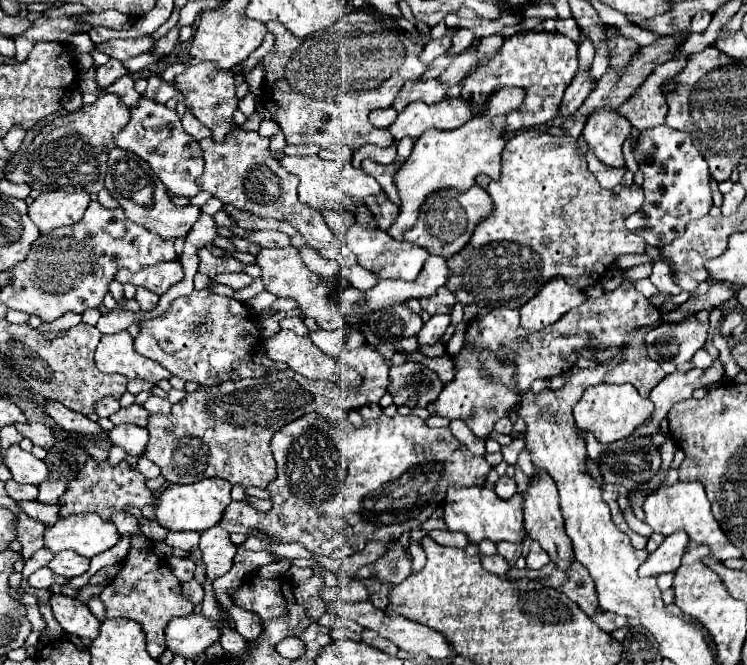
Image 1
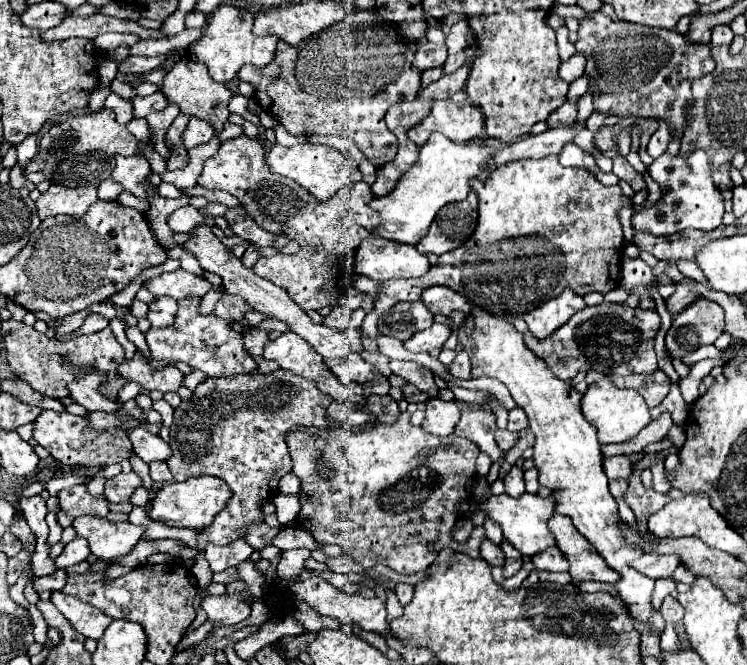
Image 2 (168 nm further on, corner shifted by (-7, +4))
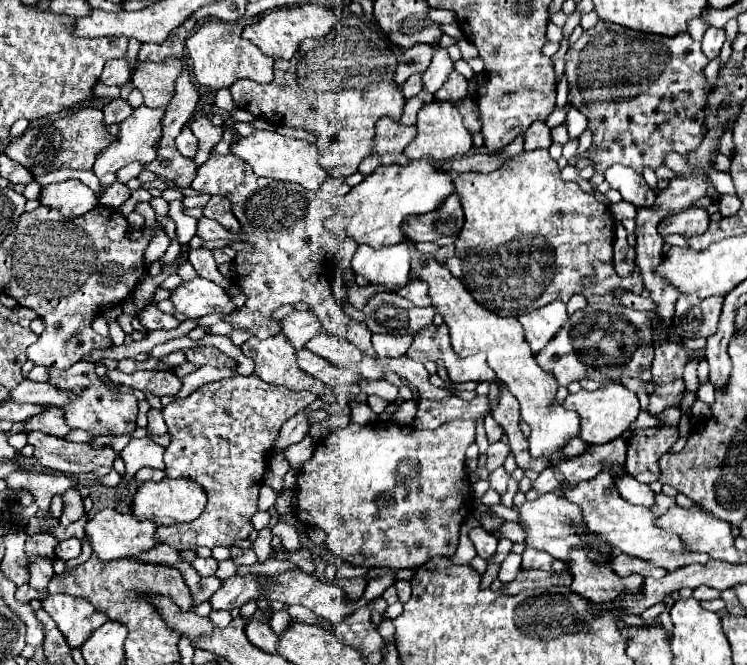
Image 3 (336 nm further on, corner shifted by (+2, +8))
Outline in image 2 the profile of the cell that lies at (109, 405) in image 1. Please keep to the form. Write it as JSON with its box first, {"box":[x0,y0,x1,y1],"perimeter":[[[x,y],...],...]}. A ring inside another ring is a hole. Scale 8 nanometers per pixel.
{"box":[67,373,119,412],"perimeter":[[[96,373],[85,375],[85,378],[79,378],[79,380],[73,380],[67,390],[69,390],[69,398],[75,402],[75,404],[81,404],[85,406],[87,410],[95,412],[95,410],[101,410],[101,412],[115,412],[119,408],[117,402],[109,400],[109,398],[103,398],[103,394],[97,391],[101,381],[106,379]]]}

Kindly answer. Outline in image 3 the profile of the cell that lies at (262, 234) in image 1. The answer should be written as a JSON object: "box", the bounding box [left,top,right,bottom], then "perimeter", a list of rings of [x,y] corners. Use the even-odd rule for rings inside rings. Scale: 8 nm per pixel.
{"box":[204,196,240,234],"perimeter":[[[212,196],[208,200],[208,204],[204,206],[204,216],[212,218],[216,222],[220,222],[228,232],[232,234],[240,234],[240,222],[236,220],[236,216],[232,214],[230,202],[224,196]]]}

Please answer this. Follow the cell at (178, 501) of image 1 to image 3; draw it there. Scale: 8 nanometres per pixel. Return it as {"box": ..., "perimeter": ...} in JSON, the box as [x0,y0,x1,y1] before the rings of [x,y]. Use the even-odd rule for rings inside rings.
{"box":[132,478,206,524],"perimeter":[[[162,478],[160,482],[144,482],[132,504],[134,516],[138,520],[154,520],[154,524],[178,524],[178,522],[192,522],[202,514],[202,508],[206,508],[206,492],[202,492],[202,486],[190,478]]]}

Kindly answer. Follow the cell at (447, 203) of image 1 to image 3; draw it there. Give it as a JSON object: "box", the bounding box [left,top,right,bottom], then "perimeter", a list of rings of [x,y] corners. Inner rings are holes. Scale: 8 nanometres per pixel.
{"box":[402,194,464,246],"perimeter":[[[450,194],[448,200],[434,212],[422,216],[410,216],[402,224],[402,230],[406,238],[414,244],[434,242],[438,246],[446,246],[454,244],[458,232],[462,230],[462,224],[464,224],[464,210],[460,198],[458,194]]]}

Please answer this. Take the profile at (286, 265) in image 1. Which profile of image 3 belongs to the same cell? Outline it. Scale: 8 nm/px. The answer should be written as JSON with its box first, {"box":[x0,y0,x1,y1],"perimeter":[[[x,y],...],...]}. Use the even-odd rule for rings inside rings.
{"box":[192,152,374,356],"perimeter":[[[212,152],[210,158],[196,170],[192,188],[208,192],[212,196],[226,196],[232,204],[234,216],[242,224],[242,234],[232,234],[215,220],[200,218],[196,234],[204,242],[211,238],[222,238],[242,242],[248,240],[256,244],[256,252],[238,252],[238,256],[234,258],[236,280],[246,294],[244,308],[236,314],[226,316],[226,320],[234,328],[254,330],[256,338],[260,340],[277,335],[280,333],[279,321],[272,318],[272,312],[282,304],[306,302],[310,304],[310,310],[316,312],[316,316],[320,318],[324,332],[340,334],[348,342],[356,344],[362,352],[374,356],[370,330],[364,324],[348,318],[332,296],[336,254],[340,250],[342,240],[340,236],[334,236],[334,232],[328,232],[324,220],[336,214],[340,198],[350,192],[350,186],[342,178],[328,178],[320,190],[310,192],[294,182],[260,178],[242,158],[234,154],[222,156],[218,152]]]}

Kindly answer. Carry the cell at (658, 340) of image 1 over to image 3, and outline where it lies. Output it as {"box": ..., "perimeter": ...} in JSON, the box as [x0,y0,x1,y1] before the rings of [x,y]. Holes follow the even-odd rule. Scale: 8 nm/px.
{"box":[672,294,724,342],"perimeter":[[[682,294],[676,302],[676,314],[672,320],[672,334],[682,342],[698,336],[712,336],[720,318],[724,296],[698,298],[696,294]]]}

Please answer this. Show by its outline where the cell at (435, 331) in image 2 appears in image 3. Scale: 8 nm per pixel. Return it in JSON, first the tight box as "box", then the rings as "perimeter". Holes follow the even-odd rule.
{"box":[372,332,416,356],"perimeter":[[[416,332],[402,334],[402,336],[374,334],[372,336],[372,346],[374,346],[374,350],[376,350],[378,356],[404,356],[406,350],[410,348],[414,336],[416,336]]]}

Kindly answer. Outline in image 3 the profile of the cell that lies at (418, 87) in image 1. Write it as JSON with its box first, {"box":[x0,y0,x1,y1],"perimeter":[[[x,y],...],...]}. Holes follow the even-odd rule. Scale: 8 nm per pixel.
{"box":[358,116,416,176],"perimeter":[[[384,116],[376,124],[376,146],[372,154],[358,166],[358,172],[368,176],[384,164],[406,164],[408,158],[404,156],[404,148],[414,136],[416,126],[404,126]]]}

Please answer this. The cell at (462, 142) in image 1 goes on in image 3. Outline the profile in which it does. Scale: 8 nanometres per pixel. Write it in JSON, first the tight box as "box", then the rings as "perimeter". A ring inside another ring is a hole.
{"box":[334,156,452,248],"perimeter":[[[430,156],[410,160],[406,166],[382,166],[346,194],[344,216],[340,222],[334,222],[334,232],[340,236],[352,236],[358,244],[370,244],[374,248],[404,242],[406,236],[402,236],[400,230],[402,220],[406,216],[432,212],[438,204],[446,202],[452,192],[452,172],[442,172],[442,166]]]}

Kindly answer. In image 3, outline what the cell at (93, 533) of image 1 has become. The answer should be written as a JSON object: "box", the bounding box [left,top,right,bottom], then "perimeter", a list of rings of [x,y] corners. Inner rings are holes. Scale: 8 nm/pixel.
{"box":[84,508,158,560],"perimeter":[[[110,508],[96,512],[92,516],[92,520],[88,520],[86,526],[84,526],[84,532],[86,532],[88,540],[90,540],[90,546],[92,546],[94,554],[100,560],[116,560],[116,558],[132,556],[132,554],[154,548],[158,544],[156,538],[154,538],[154,530],[156,530],[156,524],[152,524],[150,520],[140,522],[132,514],[120,514],[120,512],[110,510]]]}

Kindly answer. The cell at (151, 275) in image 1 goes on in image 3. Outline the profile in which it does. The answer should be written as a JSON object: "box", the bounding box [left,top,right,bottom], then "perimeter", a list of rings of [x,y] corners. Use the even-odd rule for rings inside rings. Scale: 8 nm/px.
{"box":[170,278,236,318],"perimeter":[[[194,278],[182,282],[182,286],[170,290],[170,300],[178,312],[184,312],[188,318],[200,318],[212,312],[230,314],[236,306],[226,296],[226,292],[206,278]]]}

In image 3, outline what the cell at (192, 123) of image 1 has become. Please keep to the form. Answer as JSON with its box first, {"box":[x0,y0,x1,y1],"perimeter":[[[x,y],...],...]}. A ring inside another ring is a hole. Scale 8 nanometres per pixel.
{"box":[176,126,198,158],"perimeter":[[[188,126],[182,128],[182,132],[178,134],[176,138],[176,148],[182,156],[188,156],[188,158],[194,158],[196,154],[196,146],[198,146],[198,138],[192,134],[192,130]]]}

